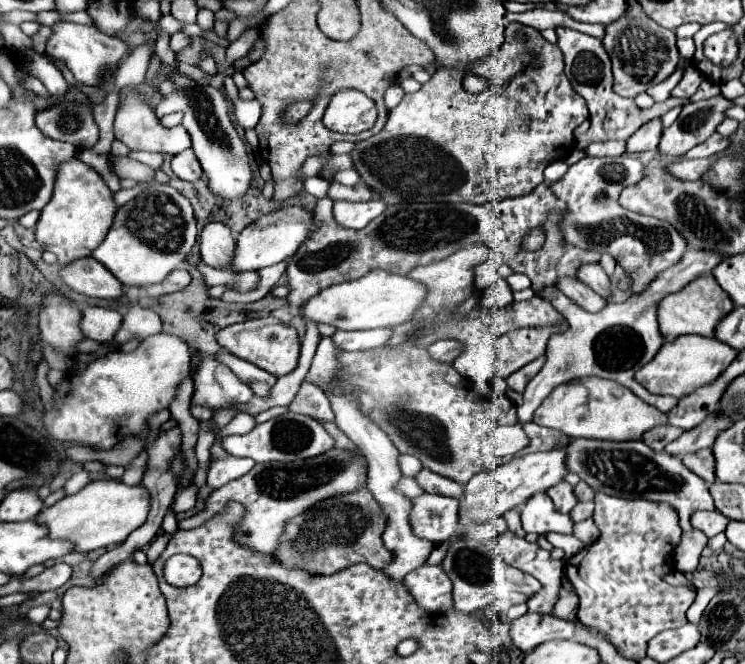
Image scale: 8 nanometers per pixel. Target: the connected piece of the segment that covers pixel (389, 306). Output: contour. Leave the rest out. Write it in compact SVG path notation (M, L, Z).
M373 271L361 279L327 287L315 295L301 313L315 323L329 323L339 330L369 331L377 327L397 327L401 323L413 321L425 297L427 289L419 281L389 271Z

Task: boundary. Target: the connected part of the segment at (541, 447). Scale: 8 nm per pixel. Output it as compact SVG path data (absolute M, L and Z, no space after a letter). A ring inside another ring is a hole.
M527 423L525 425L525 431L529 433L531 437L531 445L523 451L523 453L535 453L535 451L549 451L551 447L555 447L557 443L565 447L565 443L569 441L569 437L553 431L553 429L547 429L547 427L539 427L535 423Z

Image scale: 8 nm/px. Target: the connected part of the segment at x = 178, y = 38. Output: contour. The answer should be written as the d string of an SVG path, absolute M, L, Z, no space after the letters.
M177 32L171 36L169 44L171 50L177 53L183 48L185 48L189 44L189 42L190 38L188 35L182 32Z

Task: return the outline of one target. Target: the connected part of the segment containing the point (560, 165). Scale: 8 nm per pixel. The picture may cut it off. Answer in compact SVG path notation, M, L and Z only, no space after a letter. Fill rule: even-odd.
M559 159L557 161L553 161L553 163L547 165L545 171L543 172L544 181L550 185L551 183L561 179L567 170L568 166L563 160Z

